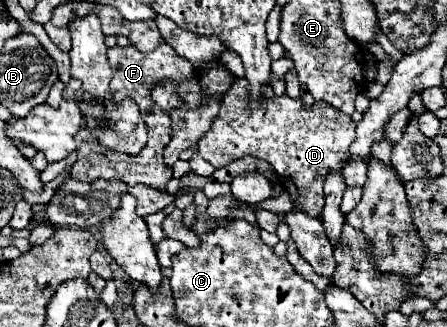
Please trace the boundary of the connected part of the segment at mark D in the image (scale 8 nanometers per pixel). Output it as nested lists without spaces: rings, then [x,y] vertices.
[[[237,79],[223,95],[221,111],[213,119],[211,129],[199,141],[199,155],[215,169],[245,155],[267,161],[283,179],[283,187],[293,205],[311,217],[319,217],[323,211],[325,177],[333,169],[343,167],[353,141],[353,119],[345,117],[345,113],[337,113],[331,105],[315,101],[311,107],[305,107],[299,97],[293,99],[289,95],[281,95],[261,101],[261,109],[249,109],[249,83],[245,79]]]

